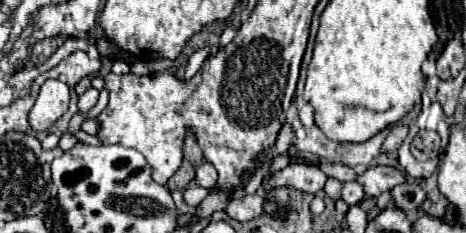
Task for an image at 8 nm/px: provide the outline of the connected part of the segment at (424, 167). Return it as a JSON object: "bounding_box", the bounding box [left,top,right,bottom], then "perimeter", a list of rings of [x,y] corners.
{"bounding_box":[399,125,437,179],"perimeter":[[[411,125],[411,135],[403,141],[403,145],[399,147],[399,163],[401,167],[415,179],[425,179],[425,177],[431,177],[435,171],[437,171],[437,159],[427,159],[427,161],[417,161],[411,151],[409,151],[409,143],[413,139],[413,135],[417,133],[417,127]]]}

